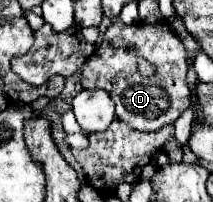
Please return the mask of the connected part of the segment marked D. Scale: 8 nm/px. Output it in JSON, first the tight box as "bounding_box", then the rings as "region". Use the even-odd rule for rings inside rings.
{"bounding_box":[80,19,190,133],"region":[[[116,19],[108,29],[106,29],[106,33],[102,35],[102,41],[100,41],[100,45],[96,47],[96,53],[88,59],[88,63],[84,65],[84,69],[82,69],[82,79],[80,79],[80,83],[82,83],[82,87],[84,89],[104,89],[104,91],[108,91],[110,93],[110,97],[112,97],[112,101],[116,103],[116,117],[120,119],[120,121],[124,121],[124,123],[128,123],[132,129],[136,129],[136,131],[144,131],[144,133],[148,133],[148,131],[158,131],[162,125],[166,125],[166,123],[174,123],[188,107],[190,107],[190,91],[188,91],[188,87],[186,87],[186,49],[184,49],[184,45],[180,43],[180,39],[172,33],[172,29],[170,29],[170,25],[166,23],[166,21],[162,21],[162,23],[158,23],[158,25],[146,25],[146,23],[136,23],[136,25],[124,25],[120,19]],[[136,55],[137,61],[138,57],[142,56],[143,59],[146,59],[152,65],[156,65],[158,67],[158,71],[156,71],[156,75],[152,77],[152,79],[142,79],[142,75],[136,71]]]}

